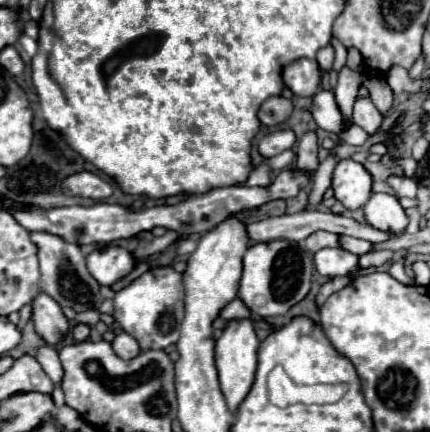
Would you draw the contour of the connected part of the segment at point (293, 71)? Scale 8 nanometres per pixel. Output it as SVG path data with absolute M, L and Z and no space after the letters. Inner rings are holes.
M300 58L282 70L282 80L284 86L290 88L296 96L314 96L320 84L318 62Z

